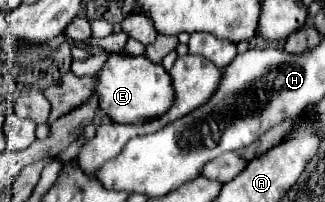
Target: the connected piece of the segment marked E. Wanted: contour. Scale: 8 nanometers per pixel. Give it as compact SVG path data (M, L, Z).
M112 52L96 74L96 94L100 96L100 110L114 122L144 122L162 116L172 106L170 74L162 64L152 64L146 56L132 56L126 52Z

